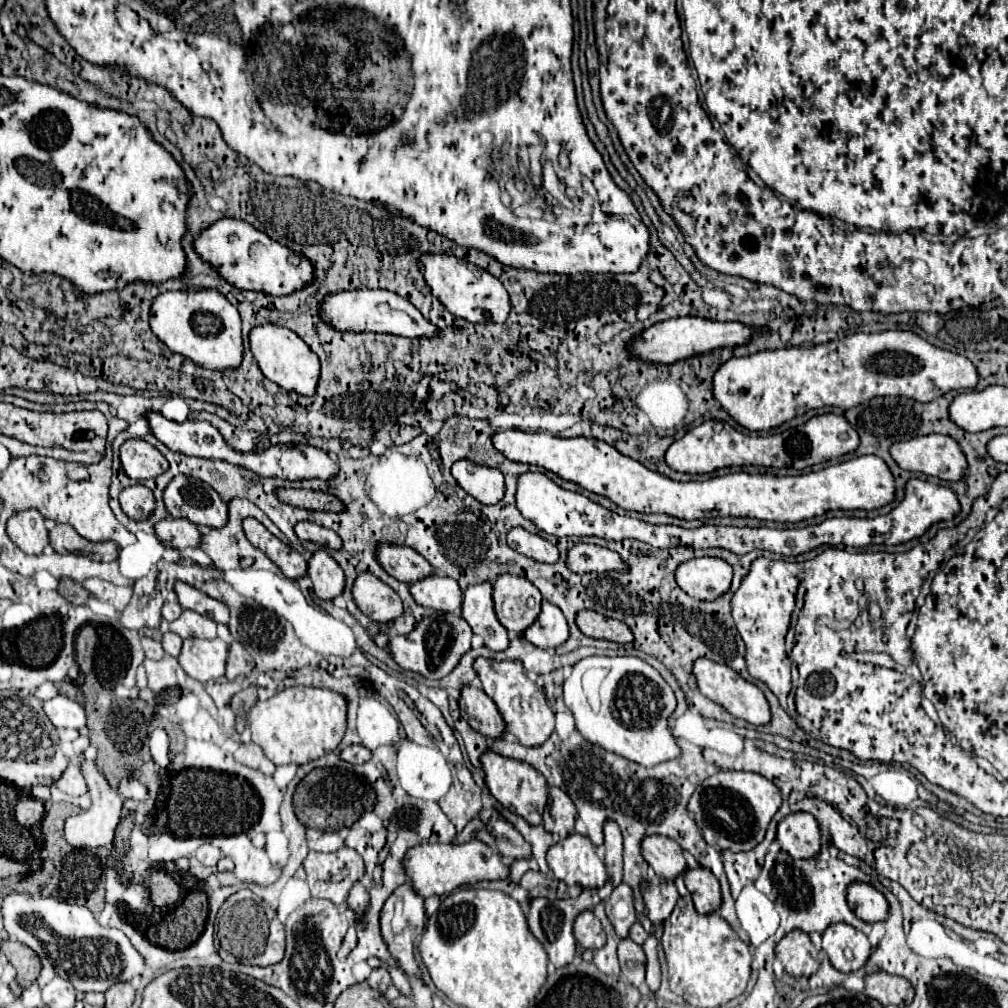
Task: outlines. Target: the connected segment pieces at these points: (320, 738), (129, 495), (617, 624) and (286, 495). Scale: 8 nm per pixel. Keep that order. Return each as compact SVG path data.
M292 686L274 698L256 702L248 712L252 742L276 764L306 764L320 758L326 750L336 750L346 732L346 700L342 694L324 688Z
M144 484L128 486L120 492L120 506L132 520L144 520L154 510L154 494Z
M580 610L576 614L576 626L580 628L582 634L590 638L604 638L618 644L626 644L634 638L630 628L624 622L606 618L594 610Z
M276 488L278 500L306 508L306 510L324 510L324 512L338 512L342 510L342 504L336 496L328 492L316 492L316 490L288 490L288 488Z

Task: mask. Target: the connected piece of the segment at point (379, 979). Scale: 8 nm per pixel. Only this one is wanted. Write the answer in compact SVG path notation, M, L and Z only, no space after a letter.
M382 966L382 968L376 968L376 970L372 970L372 974L368 976L368 986L370 988L374 988L374 990L380 990L382 994L386 992L386 988L390 986L390 974L388 974L388 970Z

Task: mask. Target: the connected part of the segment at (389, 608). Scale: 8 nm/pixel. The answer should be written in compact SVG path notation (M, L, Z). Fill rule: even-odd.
M362 572L356 576L352 596L356 606L374 622L384 624L396 620L402 614L400 596L370 572Z

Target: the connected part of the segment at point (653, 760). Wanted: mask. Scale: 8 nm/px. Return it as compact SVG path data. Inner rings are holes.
M588 656L576 662L572 674L564 680L564 702L572 710L580 734L604 750L616 752L642 766L656 766L680 756L680 748L668 728L668 718L676 708L674 692L650 664L636 656Z

